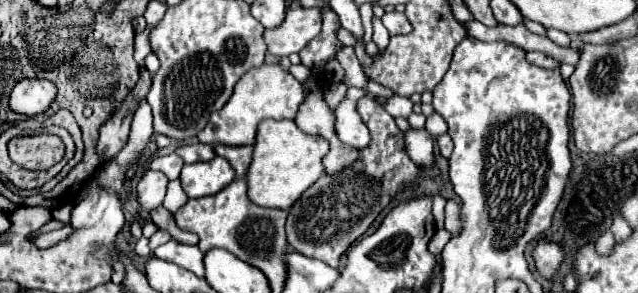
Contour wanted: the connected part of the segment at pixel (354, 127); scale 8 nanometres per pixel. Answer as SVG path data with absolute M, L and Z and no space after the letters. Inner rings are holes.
M368 81L363 89L357 87L349 87L347 99L341 103L341 107L337 109L337 121L335 121L335 131L339 135L339 139L351 147L367 147L371 141L371 136L367 126L361 121L360 115L355 111L355 101L365 97L366 93L384 93L382 85L374 81Z

